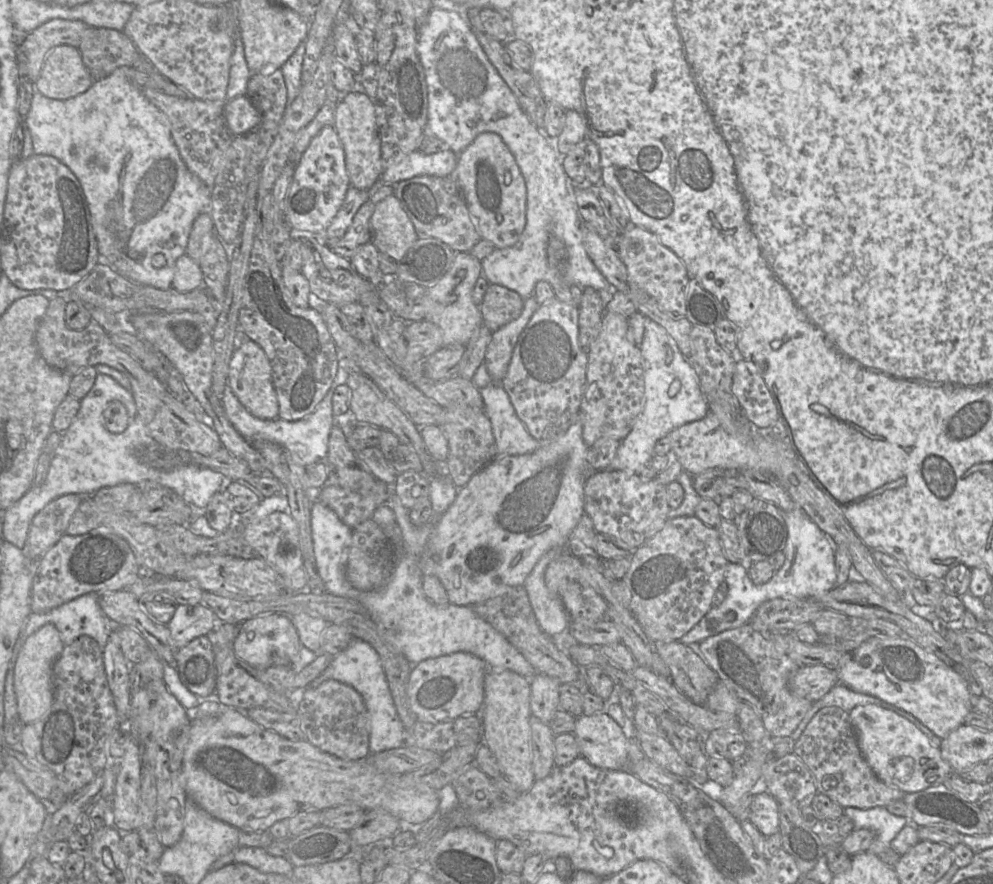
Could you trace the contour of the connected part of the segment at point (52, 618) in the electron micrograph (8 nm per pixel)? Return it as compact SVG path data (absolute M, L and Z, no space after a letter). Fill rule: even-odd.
M95 592L81 595L45 613L31 613L21 630L21 636L22 639L24 639L24 642L30 635L48 623L56 626L64 646L71 645L82 635L87 635L95 639L103 650L109 635L115 626L102 611L99 604L99 594Z

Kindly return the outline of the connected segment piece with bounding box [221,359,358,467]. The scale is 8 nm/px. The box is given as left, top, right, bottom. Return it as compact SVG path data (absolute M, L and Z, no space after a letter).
M340 359L337 375L326 396L310 415L298 421L286 421L280 418L266 420L254 416L241 404L228 385L225 388L221 401L228 420L247 441L264 440L273 442L281 446L294 463L307 467L317 462L325 461L327 458L328 441L334 424L341 428L346 437L358 425L358 420L350 408L339 416L334 416L332 409L334 391L337 386L346 384L348 374L349 370L345 368Z

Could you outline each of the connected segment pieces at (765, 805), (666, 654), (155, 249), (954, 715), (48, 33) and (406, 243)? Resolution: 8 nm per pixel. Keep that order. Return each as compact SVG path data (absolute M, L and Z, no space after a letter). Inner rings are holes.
M767 791L755 795L751 804L749 821L765 837L779 832L780 821L778 801Z
M680 641L654 644L656 652L669 668L671 681L676 688L693 703L704 705L719 678L705 662L699 649Z
M124 66L115 69L110 75L103 79L93 80L88 90L67 100L51 99L35 90L30 110L22 121L24 127L26 127L31 134L33 153L37 155L53 156L66 165L79 180L88 202L92 226L98 242L100 263L110 265L118 274L135 283L152 286L161 290L172 288L175 264L180 256L186 254L189 235L195 219L202 213L209 213L211 215L212 189L205 185L187 168L172 139L168 117L145 97L142 89L134 85L127 78ZM156 254L164 255L166 264L163 267L153 266L152 257Z
M871 636L850 652L850 659L836 670L839 683L912 714L941 739L964 724L966 716L972 711L971 685L934 654L905 636Z
M52 19L18 40L20 72L28 75L32 82L39 77L45 57L50 49L58 45L71 45L78 49L87 30L92 28L78 20Z
M390 195L377 203L370 220L372 243L396 261L400 261L418 239L399 200Z

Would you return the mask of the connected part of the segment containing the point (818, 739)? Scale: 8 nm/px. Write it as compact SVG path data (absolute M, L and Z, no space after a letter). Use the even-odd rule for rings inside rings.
M826 706L818 711L794 742L793 752L813 774L817 793L828 796L843 808L886 807L892 801L902 800L906 794L876 777L859 749L849 712L839 707Z

